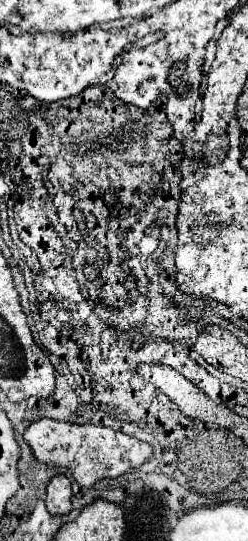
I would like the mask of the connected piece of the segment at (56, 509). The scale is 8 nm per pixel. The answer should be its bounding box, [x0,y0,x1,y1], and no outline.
[45,475,71,515]

